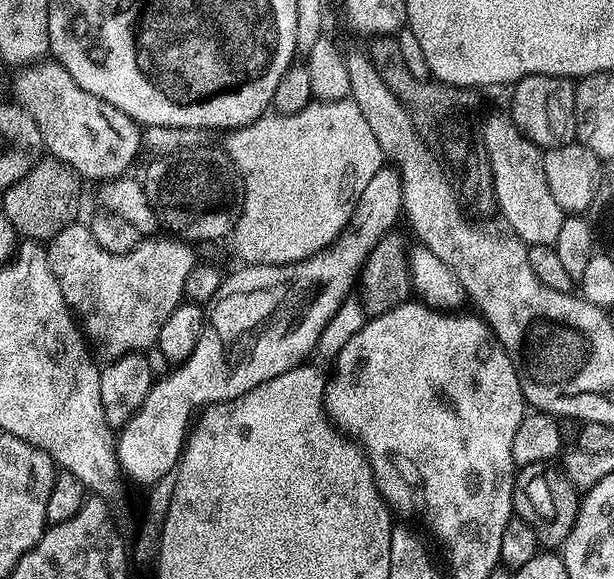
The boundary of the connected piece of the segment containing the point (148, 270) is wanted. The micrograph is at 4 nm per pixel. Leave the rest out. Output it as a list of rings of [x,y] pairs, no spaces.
[[[75,222],[66,225],[66,227],[50,240],[46,251],[48,261],[50,262],[50,270],[58,278],[58,286],[62,290],[62,294],[66,298],[69,308],[78,317],[79,323],[82,325],[82,331],[90,341],[91,347],[97,353],[100,352],[104,358],[115,358],[125,356],[127,352],[144,352],[151,349],[155,345],[158,334],[162,330],[162,322],[166,322],[166,318],[170,318],[170,310],[174,310],[185,299],[184,287],[186,286],[186,274],[190,274],[190,270],[198,263],[198,256],[192,253],[193,245],[179,238],[164,238],[168,240],[152,240],[156,238],[144,238],[137,244],[134,250],[130,250],[126,254],[110,254],[106,250],[102,250],[102,246],[98,246],[98,242],[92,240],[92,231],[87,223]]]

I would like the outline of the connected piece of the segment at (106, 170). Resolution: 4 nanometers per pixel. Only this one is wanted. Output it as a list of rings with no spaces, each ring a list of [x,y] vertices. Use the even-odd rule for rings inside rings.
[[[38,62],[27,69],[14,86],[19,103],[34,118],[44,139],[45,149],[88,180],[107,182],[125,175],[124,172],[142,152],[142,128],[110,102],[82,90],[62,65]]]

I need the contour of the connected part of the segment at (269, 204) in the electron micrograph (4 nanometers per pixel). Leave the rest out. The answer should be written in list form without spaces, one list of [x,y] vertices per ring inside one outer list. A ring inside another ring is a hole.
[[[351,98],[346,100],[313,99],[312,103],[302,110],[292,114],[265,114],[245,128],[231,129],[225,136],[228,137],[225,140],[223,137],[222,147],[234,162],[234,166],[240,170],[240,179],[244,185],[244,210],[230,233],[232,248],[241,256],[244,264],[293,264],[318,254],[324,248],[329,248],[351,225],[358,198],[362,198],[362,190],[366,190],[370,178],[374,178],[374,174],[378,174],[378,170],[386,164],[382,146],[378,146],[378,138],[374,138],[366,118],[362,118],[362,110],[358,110],[358,106]]]

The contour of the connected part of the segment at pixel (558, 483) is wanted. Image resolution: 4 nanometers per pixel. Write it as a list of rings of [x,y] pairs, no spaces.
[[[551,463],[526,464],[517,471],[516,485],[512,495],[512,506],[515,515],[525,520],[540,539],[541,545],[548,550],[556,550],[570,534],[578,518],[582,499],[576,485],[570,483],[559,467]]]

